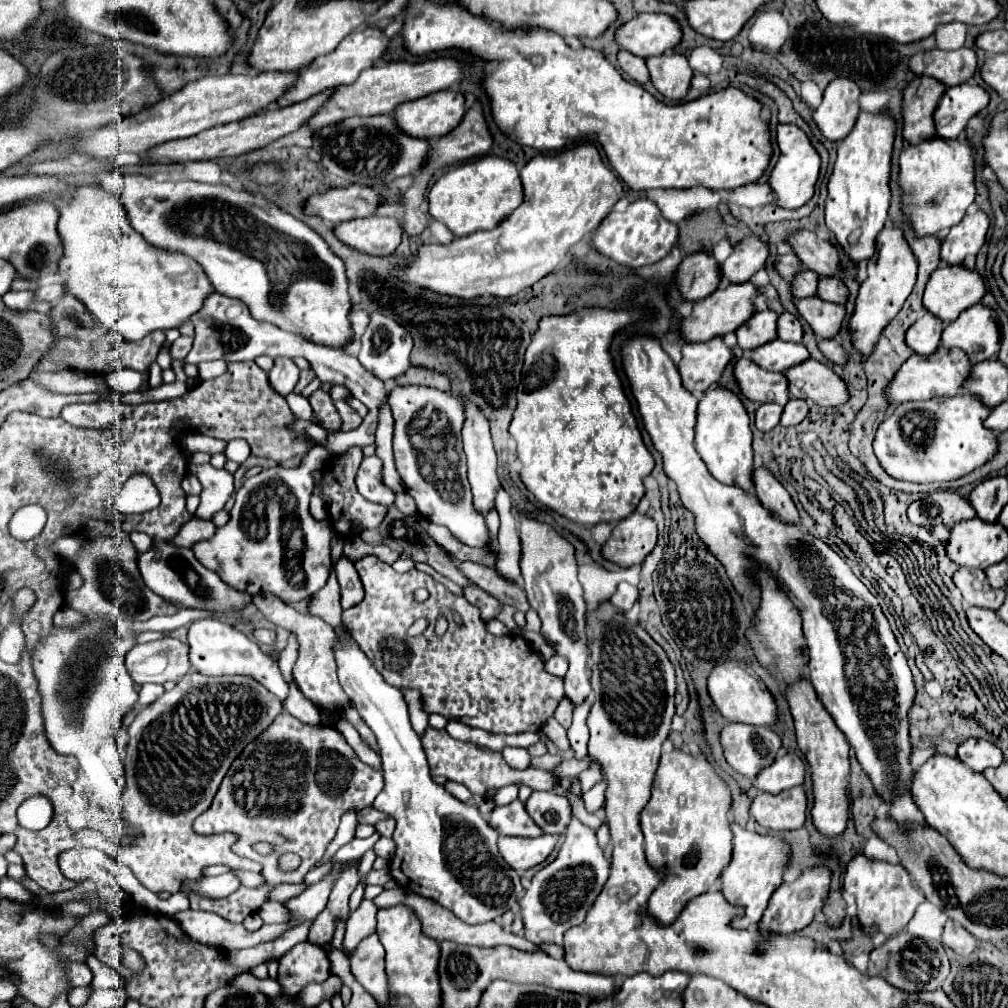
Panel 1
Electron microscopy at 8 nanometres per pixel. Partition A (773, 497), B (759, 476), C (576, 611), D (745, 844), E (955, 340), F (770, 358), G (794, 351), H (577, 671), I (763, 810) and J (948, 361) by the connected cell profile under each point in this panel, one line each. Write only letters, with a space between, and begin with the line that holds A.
A B
C H
D
E
F G
I
J

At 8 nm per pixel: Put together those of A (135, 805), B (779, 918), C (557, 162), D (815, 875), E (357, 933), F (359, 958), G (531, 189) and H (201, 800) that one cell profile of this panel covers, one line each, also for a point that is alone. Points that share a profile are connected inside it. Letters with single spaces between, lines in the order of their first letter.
A H
B D
C G
E
F

